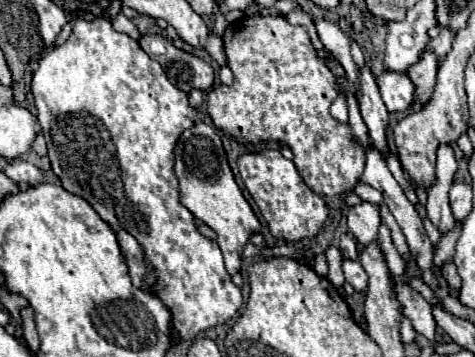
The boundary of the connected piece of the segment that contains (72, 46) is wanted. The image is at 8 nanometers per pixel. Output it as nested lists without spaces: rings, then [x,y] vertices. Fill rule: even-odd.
[[[102,17],[94,21],[78,19],[68,41],[40,59],[30,91],[48,145],[48,159],[60,185],[90,201],[106,223],[122,227],[140,241],[154,267],[146,283],[170,309],[172,325],[180,337],[194,339],[198,333],[234,317],[242,307],[242,291],[226,273],[216,241],[198,233],[194,215],[180,203],[174,175],[174,147],[180,133],[194,125],[196,109],[188,103],[188,95],[168,81],[160,63],[152,61],[130,35],[114,31],[110,21]]]

